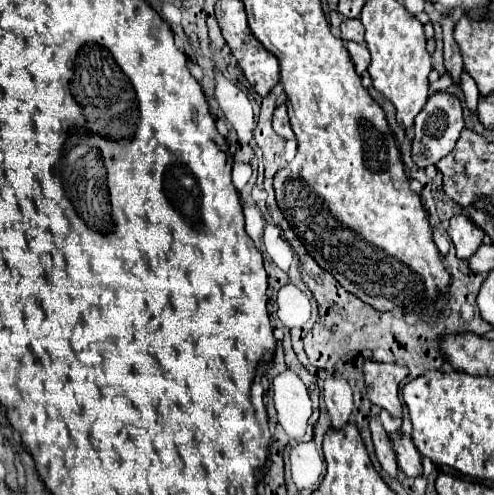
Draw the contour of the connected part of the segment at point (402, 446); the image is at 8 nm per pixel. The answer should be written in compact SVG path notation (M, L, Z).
M395 432L395 434L391 434L391 440L393 440L395 454L397 454L399 470L401 470L403 474L407 474L409 478L421 476L421 474L423 474L421 454L419 454L419 450L415 448L411 436L407 436L407 434L403 434L403 432Z

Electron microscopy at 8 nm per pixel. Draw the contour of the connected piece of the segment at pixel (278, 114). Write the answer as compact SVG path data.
M281 104L277 110L275 110L275 114L273 114L273 130L279 134L279 136L283 136L283 138L295 138L295 134L293 134L293 130L291 130L291 122L289 122L289 116L287 116L287 106L285 104Z

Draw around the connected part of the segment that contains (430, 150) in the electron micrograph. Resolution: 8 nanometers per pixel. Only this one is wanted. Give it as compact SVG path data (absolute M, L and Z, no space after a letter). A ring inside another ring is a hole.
M435 92L431 94L431 98L427 100L427 104L423 106L423 110L417 114L415 118L415 138L413 138L413 162L421 168L429 166L429 164L437 164L443 156L447 156L461 130L465 128L465 122L463 122L463 102L449 94L449 92Z

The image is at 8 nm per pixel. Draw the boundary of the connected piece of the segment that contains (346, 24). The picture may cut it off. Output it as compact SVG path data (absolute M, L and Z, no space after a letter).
M345 18L341 22L341 40L363 42L363 24L357 18Z

